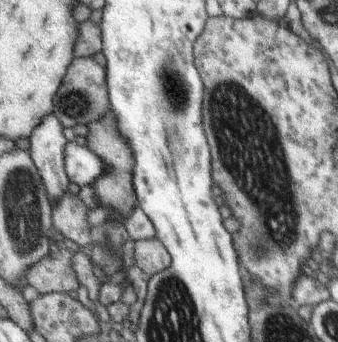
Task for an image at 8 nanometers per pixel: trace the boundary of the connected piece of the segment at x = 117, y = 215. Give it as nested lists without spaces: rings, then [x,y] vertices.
[[[109,109],[100,118],[85,125],[88,129],[86,136],[86,146],[100,157],[105,163],[106,168],[99,177],[96,177],[91,183],[91,191],[99,206],[108,208],[112,214],[112,219],[123,223],[128,215],[137,207],[136,199],[132,190],[132,171],[134,166],[132,149],[125,143],[123,136],[113,127],[115,116]]]

